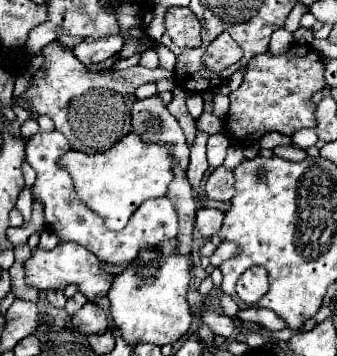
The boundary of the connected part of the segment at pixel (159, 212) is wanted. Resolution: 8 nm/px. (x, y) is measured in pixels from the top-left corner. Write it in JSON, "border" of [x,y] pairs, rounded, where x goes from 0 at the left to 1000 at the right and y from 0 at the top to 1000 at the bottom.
{"border":[[[175,368],[110,374],[80,396],[80,458],[110,486],[110,508],[104,508],[92,537],[98,537],[104,553],[116,553],[128,565],[139,638],[163,660],[181,666],[181,683],[223,677],[223,683],[246,688],[252,699],[264,699],[276,716],[288,716],[300,733],[329,739],[329,744],[353,744],[353,739],[371,739],[371,733],[395,733],[424,694],[478,683],[490,671],[513,671],[525,660],[525,643],[531,643],[525,598],[519,598],[507,565],[490,559],[490,553],[484,559],[442,559],[436,570],[412,576],[412,587],[389,604],[371,643],[323,649],[306,632],[306,615],[288,598],[276,598],[270,587],[258,587],[228,559],[205,486],[169,463],[169,447],[187,430],[199,430],[205,419],[211,419],[205,396]]]}

